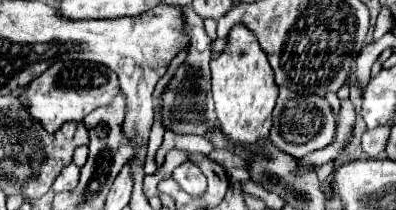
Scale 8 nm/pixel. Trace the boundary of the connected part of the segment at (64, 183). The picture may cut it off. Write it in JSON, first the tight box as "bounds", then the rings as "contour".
{"bounds":[52,163,80,193],"contour":[[[70,163],[68,167],[64,167],[64,171],[58,175],[58,179],[54,181],[52,185],[52,191],[54,193],[62,193],[62,191],[72,191],[76,189],[78,185],[78,179],[80,179],[80,167]]]}

